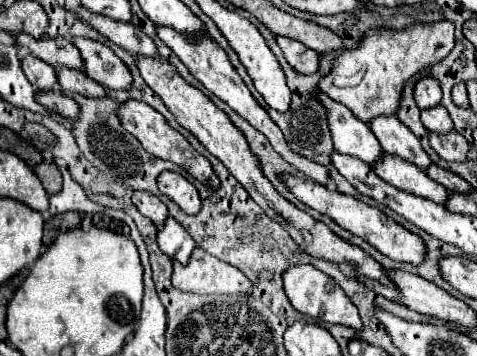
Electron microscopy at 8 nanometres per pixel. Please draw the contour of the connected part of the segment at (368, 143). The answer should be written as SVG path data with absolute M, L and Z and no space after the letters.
M319 93L319 101L323 101L323 107L327 109L327 123L331 129L331 139L335 151L351 157L359 157L367 165L373 165L379 155L383 153L379 147L379 141L367 127L367 123L359 121L345 105L339 105L325 93Z

